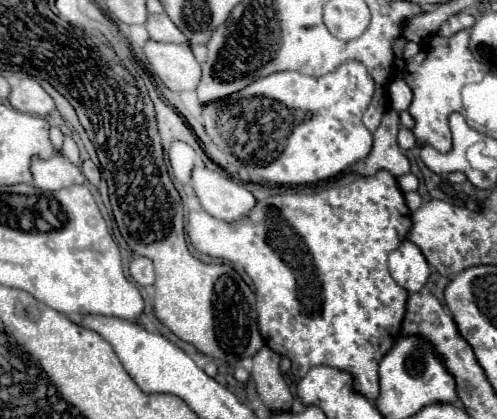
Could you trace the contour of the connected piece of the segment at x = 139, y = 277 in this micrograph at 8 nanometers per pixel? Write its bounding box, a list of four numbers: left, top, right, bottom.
[130,256,154,286]

